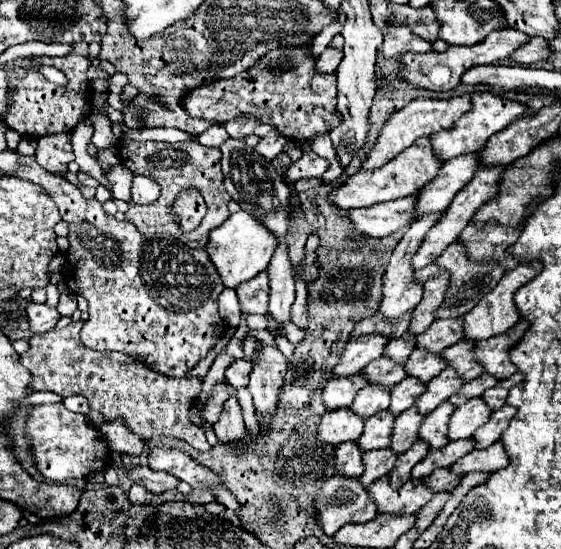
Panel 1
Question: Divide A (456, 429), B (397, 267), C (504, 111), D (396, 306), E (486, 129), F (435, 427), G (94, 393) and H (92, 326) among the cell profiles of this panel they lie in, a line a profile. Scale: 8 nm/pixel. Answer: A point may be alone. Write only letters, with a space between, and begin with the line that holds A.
A
B D
C E
F
G
H

